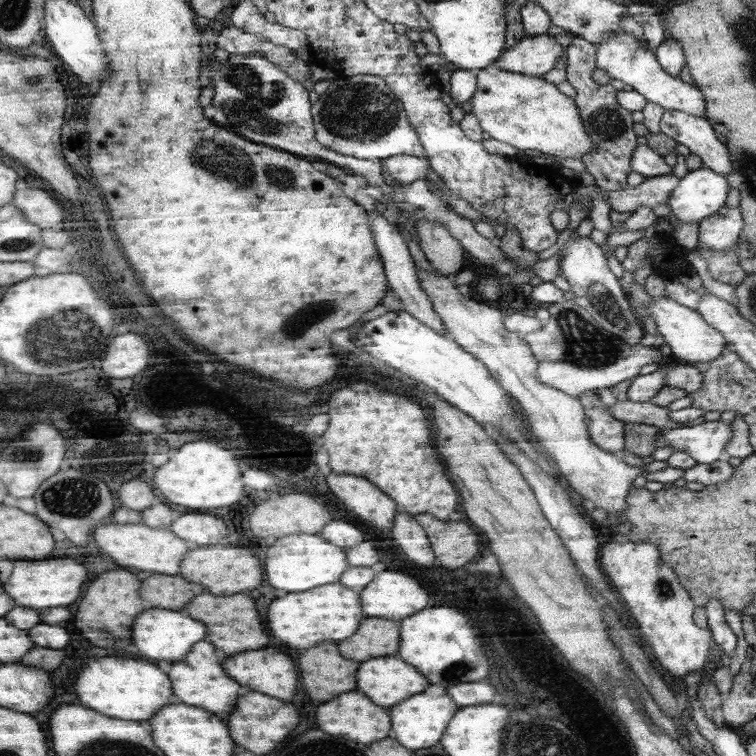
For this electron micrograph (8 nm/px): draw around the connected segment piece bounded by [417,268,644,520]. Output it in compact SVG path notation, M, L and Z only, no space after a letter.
M417 268L417 275L424 292L427 292L427 295L431 298L435 311L441 316L447 334L450 334L452 339L461 345L466 352L482 361L486 368L489 368L490 376L493 376L498 381L498 384L516 400L521 410L526 412L526 422L530 426L532 437L538 442L540 448L544 450L546 456L550 455L554 458L552 465L557 468L559 474L584 499L592 501L597 508L604 509L612 516L618 515L619 520L622 520L625 509L628 508L628 495L632 488L632 482L636 480L636 474L642 476L642 473L644 473L642 466L638 466L638 468L628 466L615 453L606 451L593 443L589 428L584 421L586 420L586 415L580 397L570 396L552 385L539 381L537 377L539 360L531 351L530 344L523 339L520 333L513 333L505 329L505 322L503 321L505 320L505 315L502 310L492 308L492 306L488 305L488 302L476 301L470 296L462 295L456 289L451 277L428 273L428 271L419 268Z

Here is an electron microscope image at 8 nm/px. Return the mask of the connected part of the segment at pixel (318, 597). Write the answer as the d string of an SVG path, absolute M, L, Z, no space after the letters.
M330 584L314 588L314 592L286 594L268 606L268 624L274 636L288 644L290 648L312 648L322 640L346 640L362 622L364 612L360 606L360 596L346 588L344 584Z

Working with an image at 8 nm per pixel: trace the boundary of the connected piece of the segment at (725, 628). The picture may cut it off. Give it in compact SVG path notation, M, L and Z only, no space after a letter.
M712 598L705 609L708 615L707 627L712 632L712 640L732 658L738 636L726 621L725 610L722 608L720 600Z

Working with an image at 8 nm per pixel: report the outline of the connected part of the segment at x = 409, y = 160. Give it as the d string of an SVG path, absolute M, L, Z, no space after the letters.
M398 155L379 161L382 171L386 171L400 184L410 184L415 180L426 179L429 160L426 157Z

